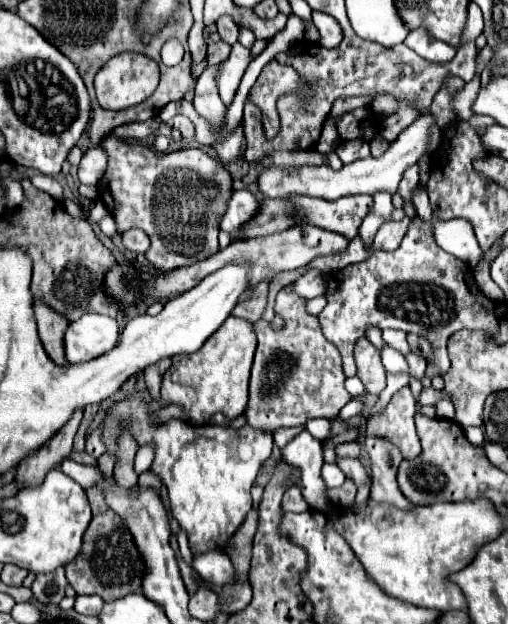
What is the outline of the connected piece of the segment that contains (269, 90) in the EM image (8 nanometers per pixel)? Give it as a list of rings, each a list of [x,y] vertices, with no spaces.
[[[270,61],[262,69],[258,81],[254,83],[254,87],[250,91],[250,99],[262,109],[264,129],[266,129],[268,139],[272,139],[280,133],[280,117],[278,117],[276,106],[280,95],[298,93],[298,91],[306,91],[306,89],[308,89],[308,85],[300,77],[300,73],[296,73],[296,69],[292,69],[288,65]]]

